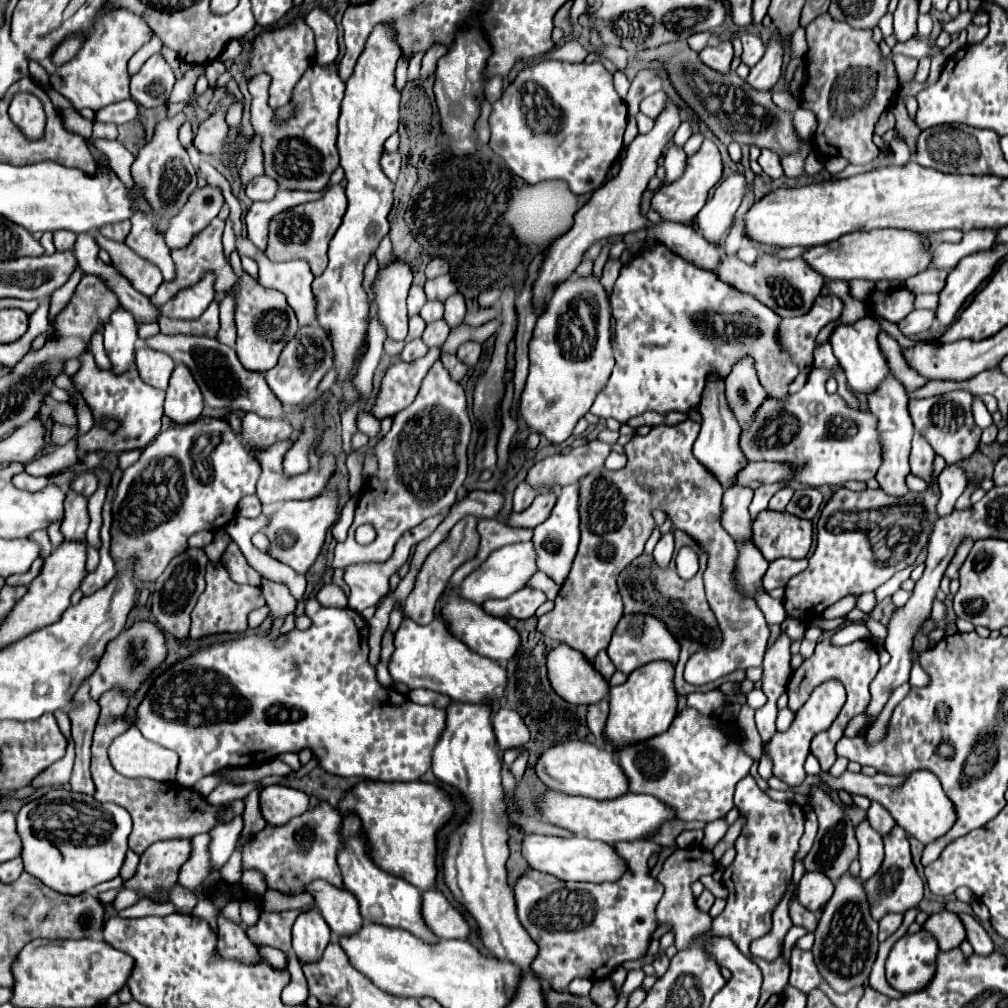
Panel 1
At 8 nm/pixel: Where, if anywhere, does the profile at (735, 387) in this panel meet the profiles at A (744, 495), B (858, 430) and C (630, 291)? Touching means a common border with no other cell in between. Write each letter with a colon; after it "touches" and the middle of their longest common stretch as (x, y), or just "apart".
A: apart
B: touches (754, 414)
C: touches (755, 370)

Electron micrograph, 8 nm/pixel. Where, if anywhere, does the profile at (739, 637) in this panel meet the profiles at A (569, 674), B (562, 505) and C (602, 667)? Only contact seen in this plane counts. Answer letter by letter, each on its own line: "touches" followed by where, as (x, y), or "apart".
A: touches (577, 650)
B: touches (579, 535)
C: touches (597, 653)

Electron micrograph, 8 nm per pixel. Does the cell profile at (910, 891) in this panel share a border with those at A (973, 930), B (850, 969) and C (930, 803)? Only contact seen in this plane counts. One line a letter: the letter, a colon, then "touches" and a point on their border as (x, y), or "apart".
A: apart
B: touches (868, 903)
C: touches (904, 830)

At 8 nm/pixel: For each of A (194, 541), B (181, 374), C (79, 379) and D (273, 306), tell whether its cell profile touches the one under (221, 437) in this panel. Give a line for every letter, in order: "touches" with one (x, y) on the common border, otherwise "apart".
A: touches (198, 532)
B: touches (190, 423)
C: touches (153, 439)
D: apart

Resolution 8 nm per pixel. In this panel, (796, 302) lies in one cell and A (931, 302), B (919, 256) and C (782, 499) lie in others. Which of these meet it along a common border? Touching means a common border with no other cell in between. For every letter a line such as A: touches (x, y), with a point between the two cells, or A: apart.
A: apart
B: touches (812, 268)
C: apart

